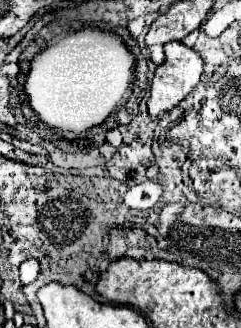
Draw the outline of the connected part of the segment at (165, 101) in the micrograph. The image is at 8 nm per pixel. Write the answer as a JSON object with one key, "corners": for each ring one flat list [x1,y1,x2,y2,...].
{"corners":[[170,42,164,52,166,60,156,68,152,78,148,98,150,118,158,118,178,106,178,102,190,94,202,76,202,58,192,48,186,48,182,42]]}

